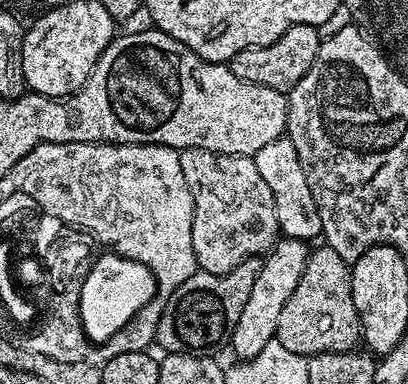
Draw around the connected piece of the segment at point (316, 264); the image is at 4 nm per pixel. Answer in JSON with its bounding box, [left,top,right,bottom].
[275,244,361,356]

